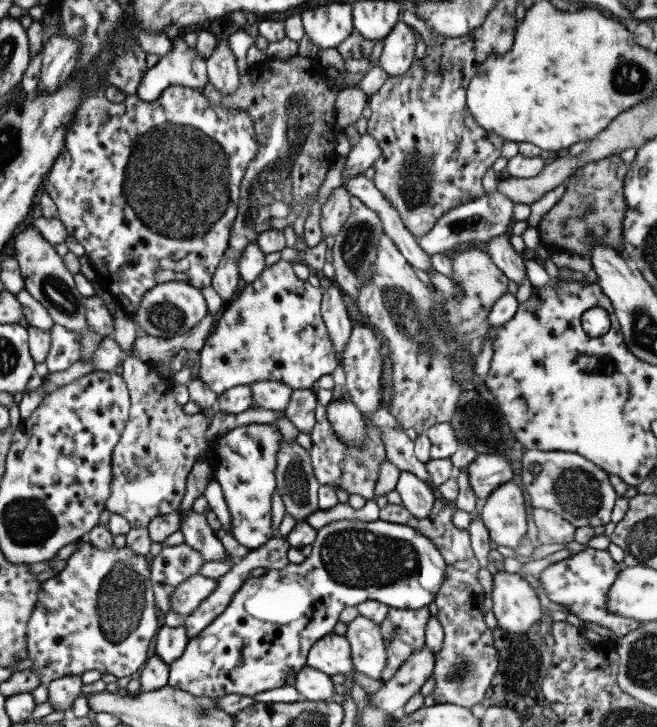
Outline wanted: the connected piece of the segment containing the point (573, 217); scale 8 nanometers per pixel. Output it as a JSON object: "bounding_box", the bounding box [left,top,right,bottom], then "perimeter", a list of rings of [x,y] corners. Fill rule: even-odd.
{"bounding_box":[536,155,629,256],"perimeter":[[[612,155],[584,164],[567,179],[562,197],[536,224],[539,242],[550,252],[559,249],[587,256],[595,243],[606,244],[619,254],[622,251],[622,220],[626,211],[622,184],[629,164]]]}

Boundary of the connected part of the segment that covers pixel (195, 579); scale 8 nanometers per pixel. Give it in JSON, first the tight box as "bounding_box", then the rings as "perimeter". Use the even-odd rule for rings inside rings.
{"bounding_box":[170,573,216,617],"perimeter":[[[199,573],[186,578],[170,596],[170,610],[181,617],[187,616],[197,605],[209,596],[215,588],[216,579],[205,578]]]}

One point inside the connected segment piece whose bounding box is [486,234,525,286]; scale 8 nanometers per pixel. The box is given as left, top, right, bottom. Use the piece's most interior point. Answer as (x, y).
(507, 260)

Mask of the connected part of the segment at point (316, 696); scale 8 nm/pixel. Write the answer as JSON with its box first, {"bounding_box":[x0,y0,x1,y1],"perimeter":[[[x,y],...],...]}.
{"bounding_box":[293,664,334,701],"perimeter":[[[306,664],[294,673],[293,686],[305,701],[327,701],[334,693],[329,677]]]}

